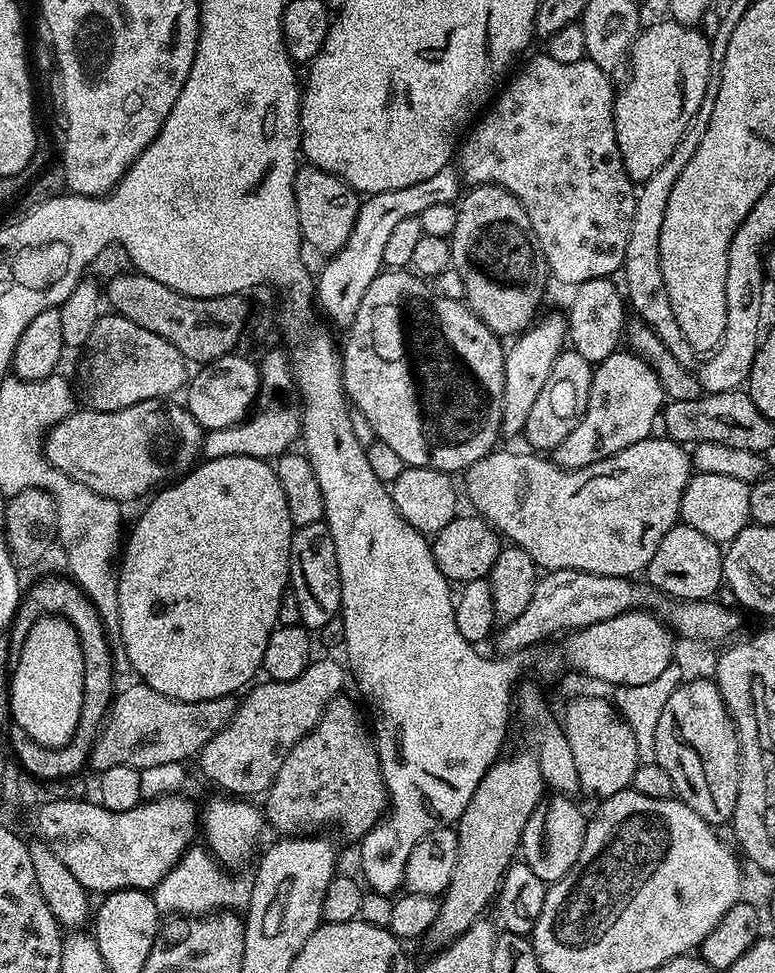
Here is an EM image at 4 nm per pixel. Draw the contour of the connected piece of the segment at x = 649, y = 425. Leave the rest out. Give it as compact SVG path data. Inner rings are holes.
M627 350L614 351L593 369L586 410L578 426L566 434L557 448L551 449L551 459L559 468L581 468L649 439L665 402L661 382L645 360Z

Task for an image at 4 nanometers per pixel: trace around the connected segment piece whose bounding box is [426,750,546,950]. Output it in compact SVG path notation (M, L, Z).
M525 750L508 755L501 755L490 770L486 770L482 782L478 782L478 790L474 790L470 802L466 802L466 810L462 810L455 825L458 850L454 874L442 894L438 918L434 918L434 926L430 926L426 937L433 949L447 948L487 913L484 911L488 903L497 899L504 872L517 859L522 830L526 830L530 814L534 814L538 802L546 795L535 752Z

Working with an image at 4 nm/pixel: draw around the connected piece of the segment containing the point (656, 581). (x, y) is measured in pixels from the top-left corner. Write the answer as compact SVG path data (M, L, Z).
M677 522L658 542L654 558L650 558L646 577L665 597L674 600L711 600L724 584L724 554L721 545L690 525Z

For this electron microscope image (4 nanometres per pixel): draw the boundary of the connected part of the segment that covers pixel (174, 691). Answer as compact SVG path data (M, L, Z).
M249 456L204 460L185 472L175 482L161 487L148 502L144 513L137 518L132 533L129 536L127 533L126 543L118 560L120 625L122 642L132 663L131 671L137 672L140 675L137 677L154 690L158 690L158 694L166 694L182 702L213 700L247 689L257 679L256 671L258 673L261 671L266 654L266 642L270 642L270 634L278 627L278 606L282 602L282 594L290 584L288 567L294 525L290 518L290 506L286 506L286 494L282 494L282 482L278 482L276 477L275 467L268 460Z

